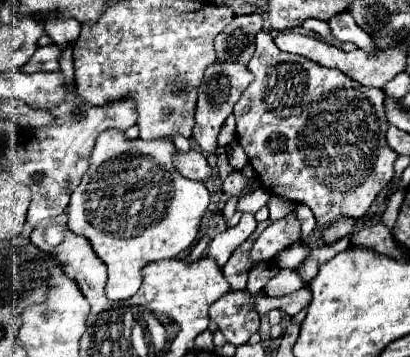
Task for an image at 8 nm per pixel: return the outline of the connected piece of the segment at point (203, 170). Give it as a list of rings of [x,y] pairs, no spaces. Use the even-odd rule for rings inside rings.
[[[194,149],[186,155],[176,153],[176,167],[184,177],[194,179],[194,181],[202,181],[202,183],[214,175],[214,169],[210,167],[208,159],[200,151],[194,151]]]

